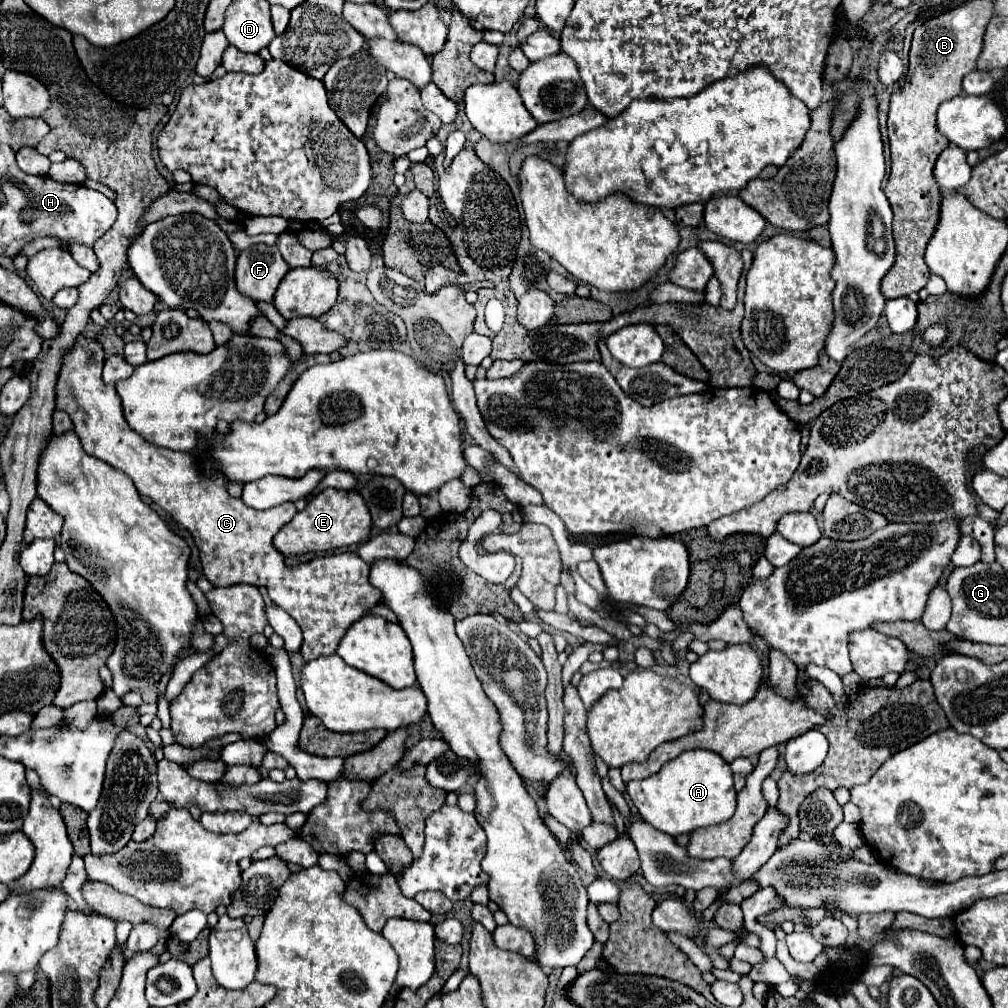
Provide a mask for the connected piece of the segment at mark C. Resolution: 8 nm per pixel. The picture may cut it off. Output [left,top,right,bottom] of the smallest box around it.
[56,334,380,662]

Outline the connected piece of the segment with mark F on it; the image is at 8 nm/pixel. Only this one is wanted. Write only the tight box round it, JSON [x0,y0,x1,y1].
[236,244,290,302]

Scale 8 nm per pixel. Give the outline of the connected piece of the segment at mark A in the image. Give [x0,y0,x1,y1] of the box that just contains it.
[628,750,736,836]

